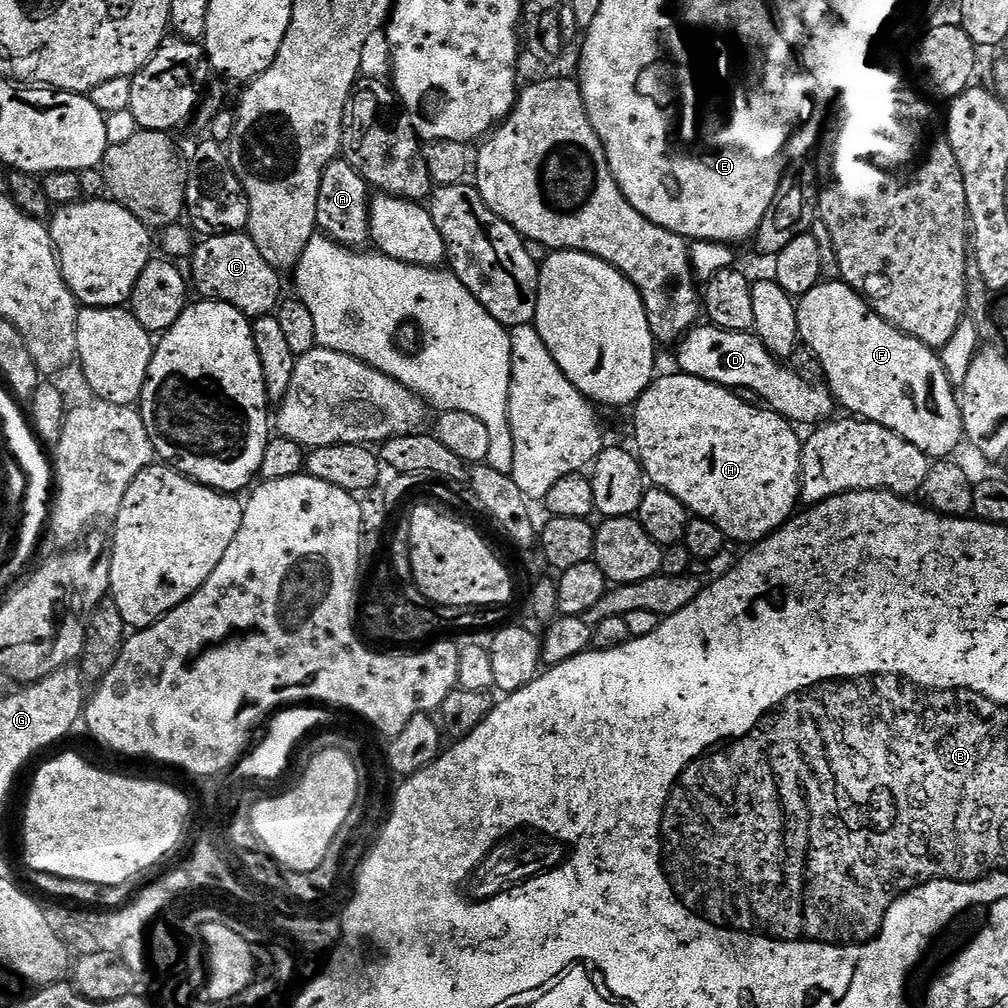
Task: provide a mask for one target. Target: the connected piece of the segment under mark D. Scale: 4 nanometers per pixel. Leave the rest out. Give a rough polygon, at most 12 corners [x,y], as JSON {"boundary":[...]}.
{"boundary":[[697,326],[679,371],[745,388],[793,425],[833,415],[827,387],[784,368],[752,332]]}

